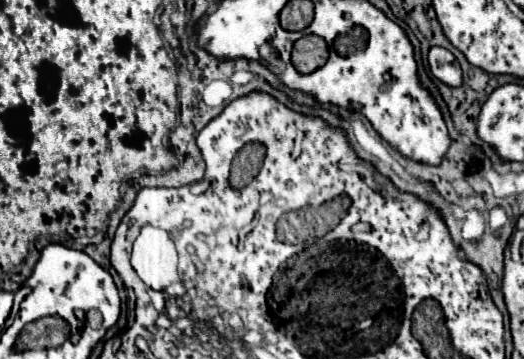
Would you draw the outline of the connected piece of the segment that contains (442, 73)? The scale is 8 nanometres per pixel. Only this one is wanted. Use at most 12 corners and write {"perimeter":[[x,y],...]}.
{"perimeter":[[431,46],[429,70],[451,88],[463,84],[461,66],[449,50]]}

